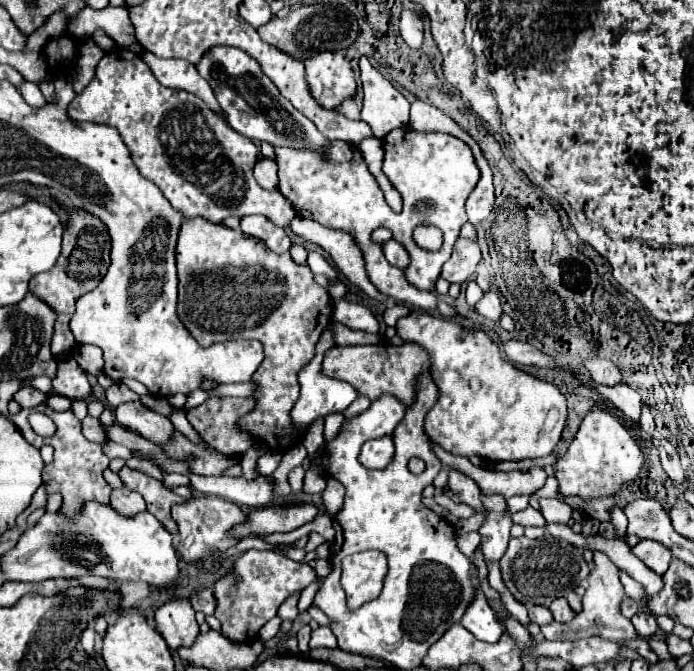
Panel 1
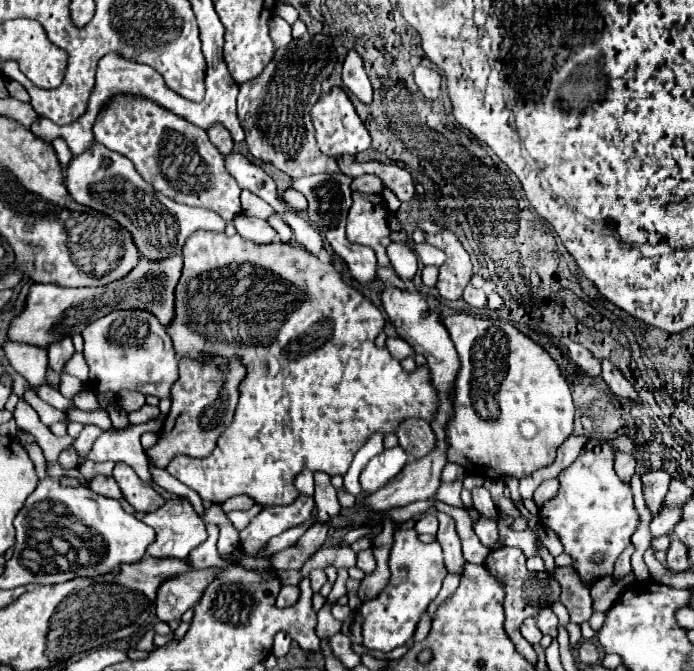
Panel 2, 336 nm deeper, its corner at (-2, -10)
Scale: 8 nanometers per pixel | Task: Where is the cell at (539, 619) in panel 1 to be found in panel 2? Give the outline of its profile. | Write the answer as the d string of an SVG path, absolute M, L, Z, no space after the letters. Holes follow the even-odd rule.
M526 618L524 622L522 622L522 626L520 626L520 634L530 642L530 644L538 644L540 642L540 630L536 628L536 622L534 622L534 618Z

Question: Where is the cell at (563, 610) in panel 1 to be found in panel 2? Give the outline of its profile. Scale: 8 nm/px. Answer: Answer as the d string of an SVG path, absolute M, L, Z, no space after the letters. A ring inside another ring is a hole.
M542 608L538 618L536 618L536 624L540 628L542 634L550 634L552 638L556 638L556 628L558 628L558 618L556 614L550 610L550 608Z

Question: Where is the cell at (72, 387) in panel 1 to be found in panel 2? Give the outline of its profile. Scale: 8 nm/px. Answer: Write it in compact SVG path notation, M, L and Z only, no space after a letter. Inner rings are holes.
M64 336L60 342L54 342L48 346L48 356L50 356L50 368L54 372L60 372L60 368L68 362L68 356L72 356L74 344L70 336Z

